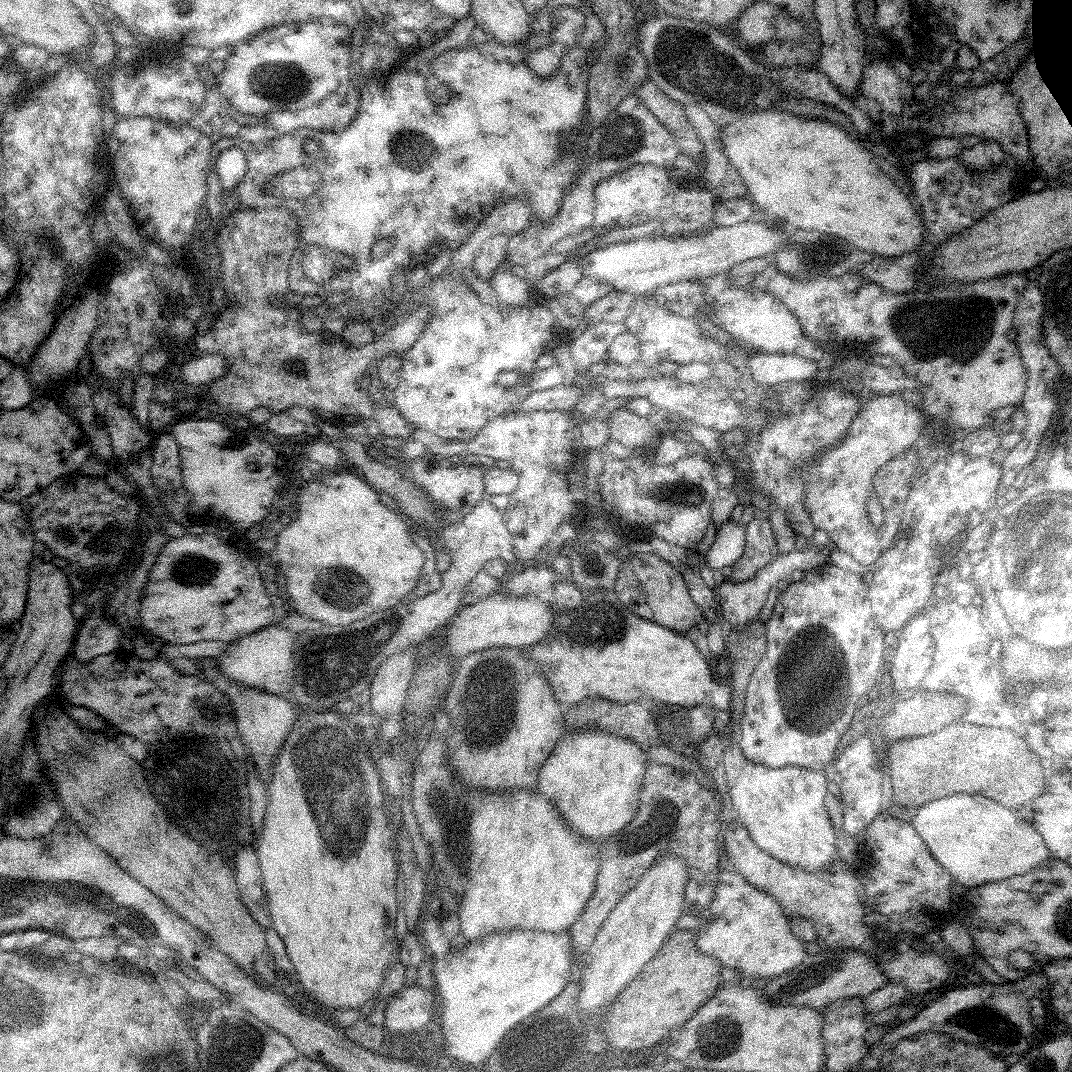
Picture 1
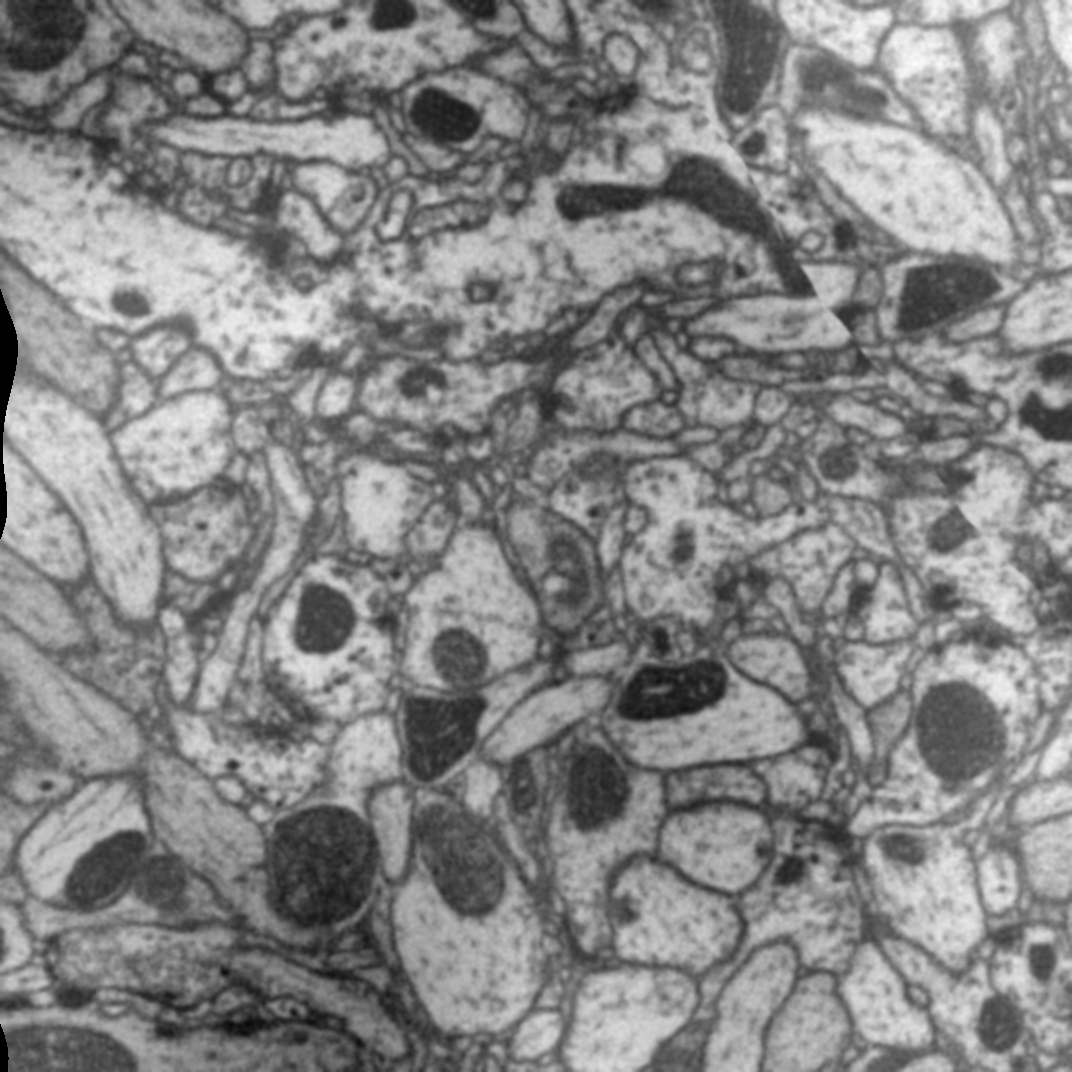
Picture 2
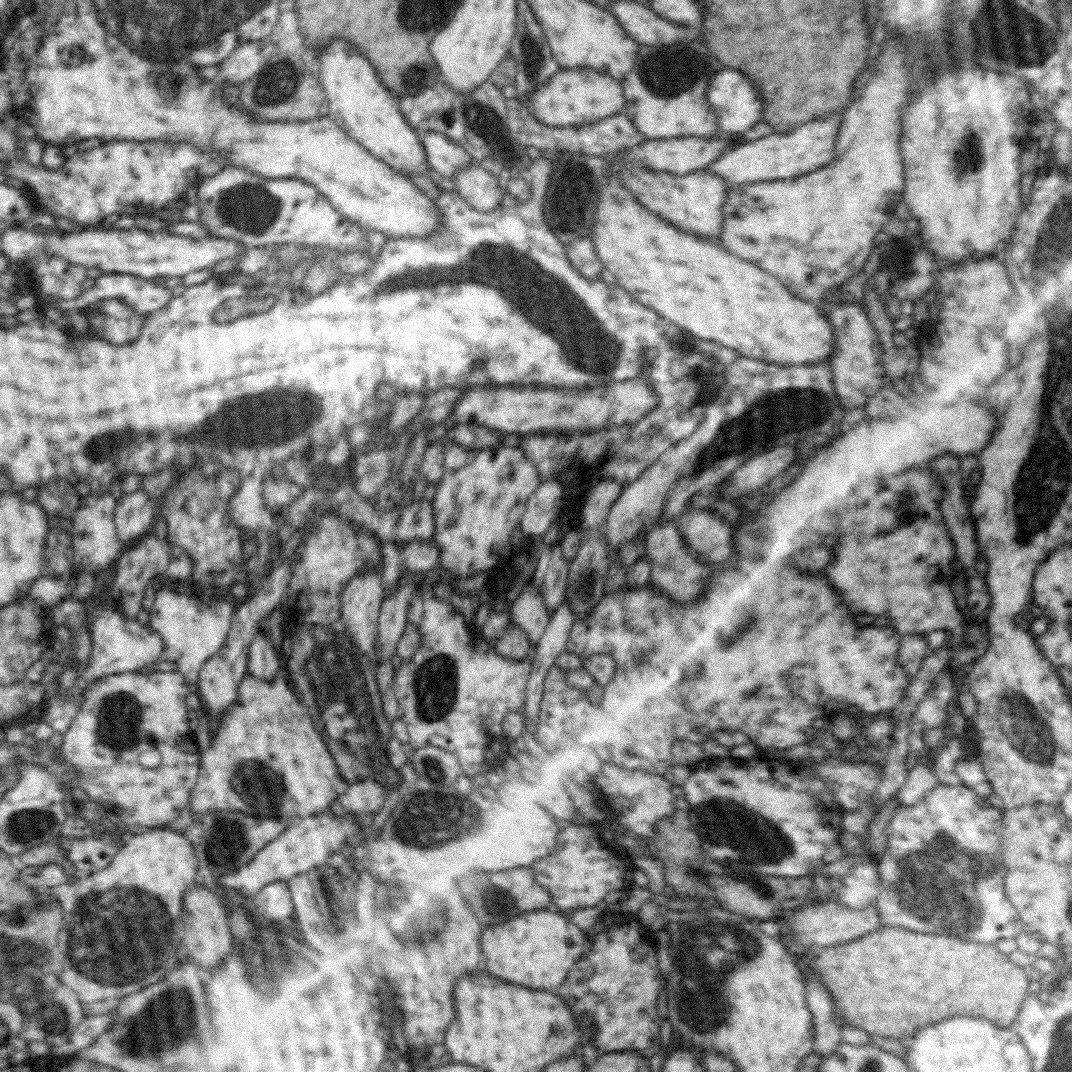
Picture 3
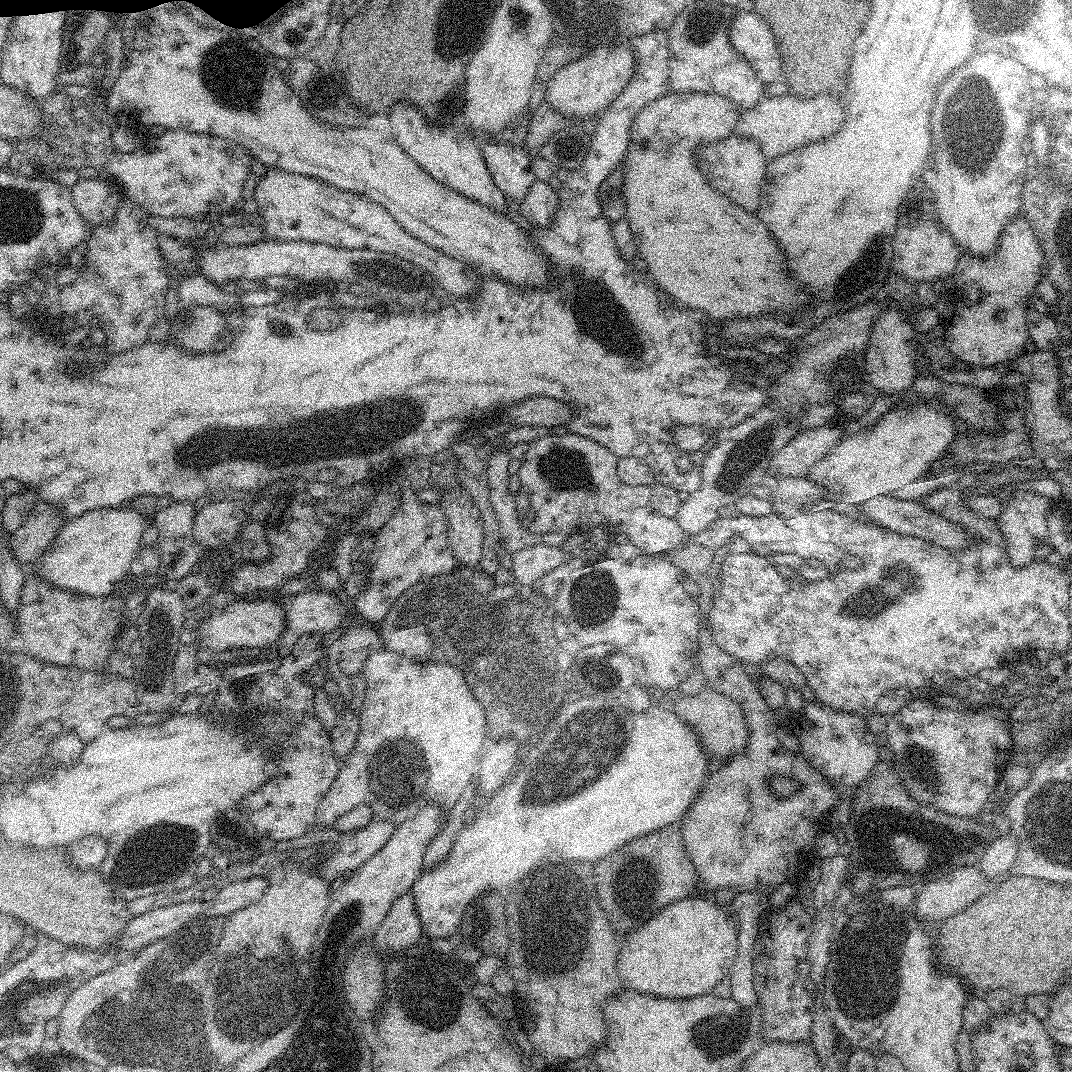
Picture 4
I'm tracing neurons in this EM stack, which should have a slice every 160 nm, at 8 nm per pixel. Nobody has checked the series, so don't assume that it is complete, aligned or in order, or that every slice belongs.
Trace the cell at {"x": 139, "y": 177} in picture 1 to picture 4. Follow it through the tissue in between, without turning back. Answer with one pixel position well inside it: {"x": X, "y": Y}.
{"x": 194, "y": 292}

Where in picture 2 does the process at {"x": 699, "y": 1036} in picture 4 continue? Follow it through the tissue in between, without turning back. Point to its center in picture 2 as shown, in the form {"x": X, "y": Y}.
{"x": 660, "y": 920}

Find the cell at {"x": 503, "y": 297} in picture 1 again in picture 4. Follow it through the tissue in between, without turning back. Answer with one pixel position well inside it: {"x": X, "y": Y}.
{"x": 572, "y": 483}

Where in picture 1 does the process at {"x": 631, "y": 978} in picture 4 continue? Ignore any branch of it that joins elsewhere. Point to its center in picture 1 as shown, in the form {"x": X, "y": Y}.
{"x": 601, "y": 783}

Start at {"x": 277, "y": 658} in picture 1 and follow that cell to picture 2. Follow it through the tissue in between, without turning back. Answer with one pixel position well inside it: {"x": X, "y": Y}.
{"x": 324, "y": 870}

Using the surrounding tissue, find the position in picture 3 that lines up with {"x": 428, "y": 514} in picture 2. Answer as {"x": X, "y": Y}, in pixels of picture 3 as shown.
{"x": 220, "y": 640}

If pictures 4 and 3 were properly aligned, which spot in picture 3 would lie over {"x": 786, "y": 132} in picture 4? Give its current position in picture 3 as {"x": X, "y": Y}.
{"x": 754, "y": 178}

